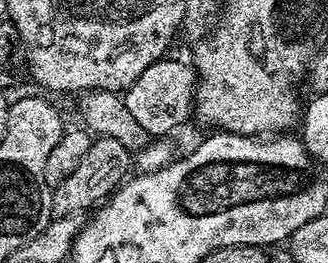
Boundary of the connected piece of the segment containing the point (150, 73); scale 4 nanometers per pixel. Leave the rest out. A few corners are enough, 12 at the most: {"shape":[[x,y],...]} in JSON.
{"shape":[[170,57],[124,92],[148,136],[192,114],[196,71]]}

